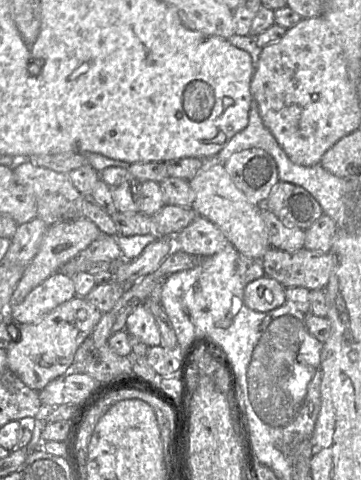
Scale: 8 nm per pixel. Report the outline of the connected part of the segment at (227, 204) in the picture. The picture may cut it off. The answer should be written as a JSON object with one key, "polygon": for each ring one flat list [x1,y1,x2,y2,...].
{"polygon":[[208,160,207,165,188,182,194,192,194,202,191,208,197,215,218,227,239,254,254,259,263,259,271,246,260,213,262,206,251,203,236,187,223,163]]}

